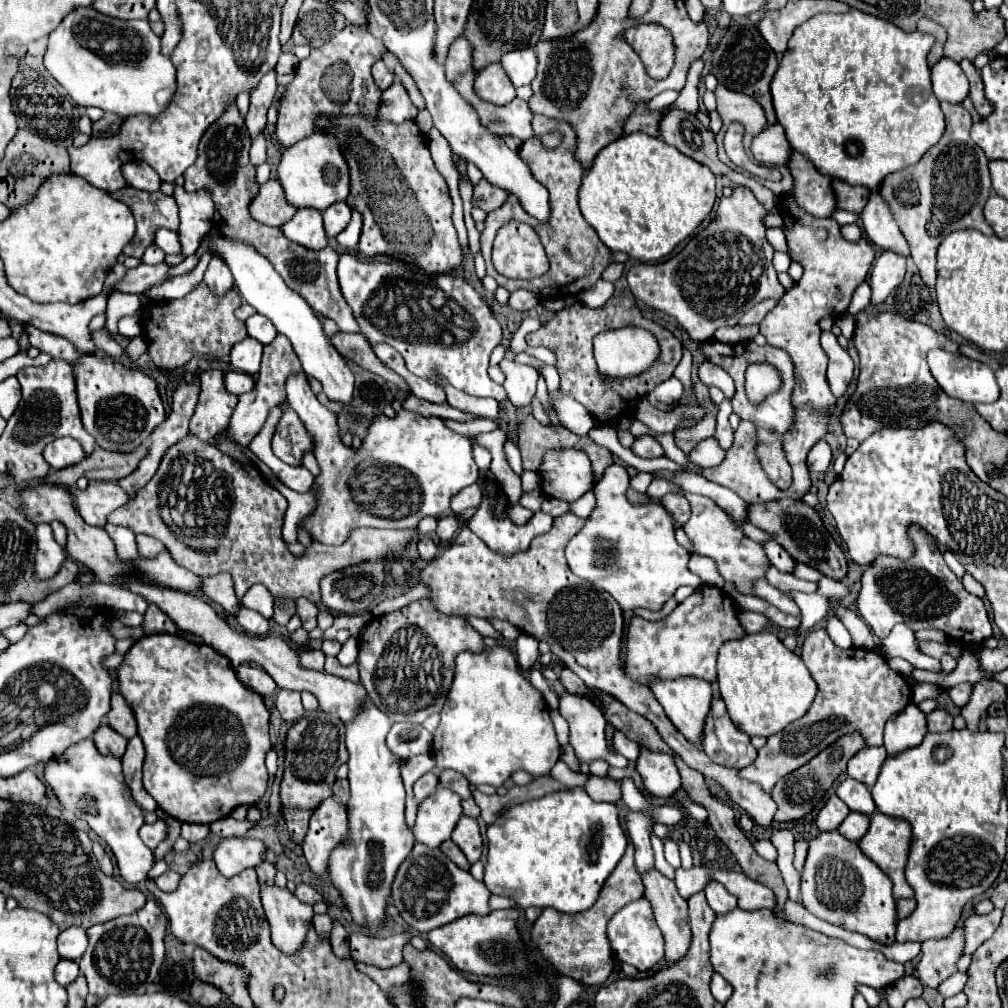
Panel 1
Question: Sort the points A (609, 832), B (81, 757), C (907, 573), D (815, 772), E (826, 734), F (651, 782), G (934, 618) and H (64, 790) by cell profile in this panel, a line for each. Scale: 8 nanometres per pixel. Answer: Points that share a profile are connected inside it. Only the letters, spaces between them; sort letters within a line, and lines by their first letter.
A
B H
C G
D
E
F

